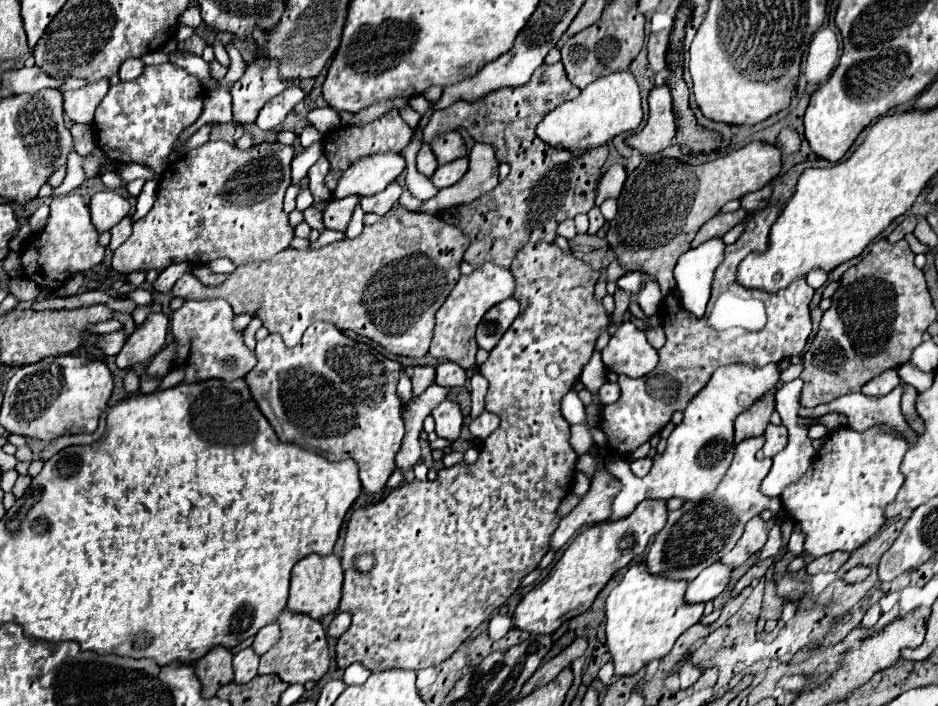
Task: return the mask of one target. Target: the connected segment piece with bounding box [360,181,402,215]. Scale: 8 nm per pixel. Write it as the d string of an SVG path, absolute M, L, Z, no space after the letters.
M394 181L394 183L390 183L382 193L376 193L376 195L372 195L372 197L362 197L360 203L362 203L364 213L386 215L386 213L392 209L392 205L398 201L400 193L402 193L402 187Z

